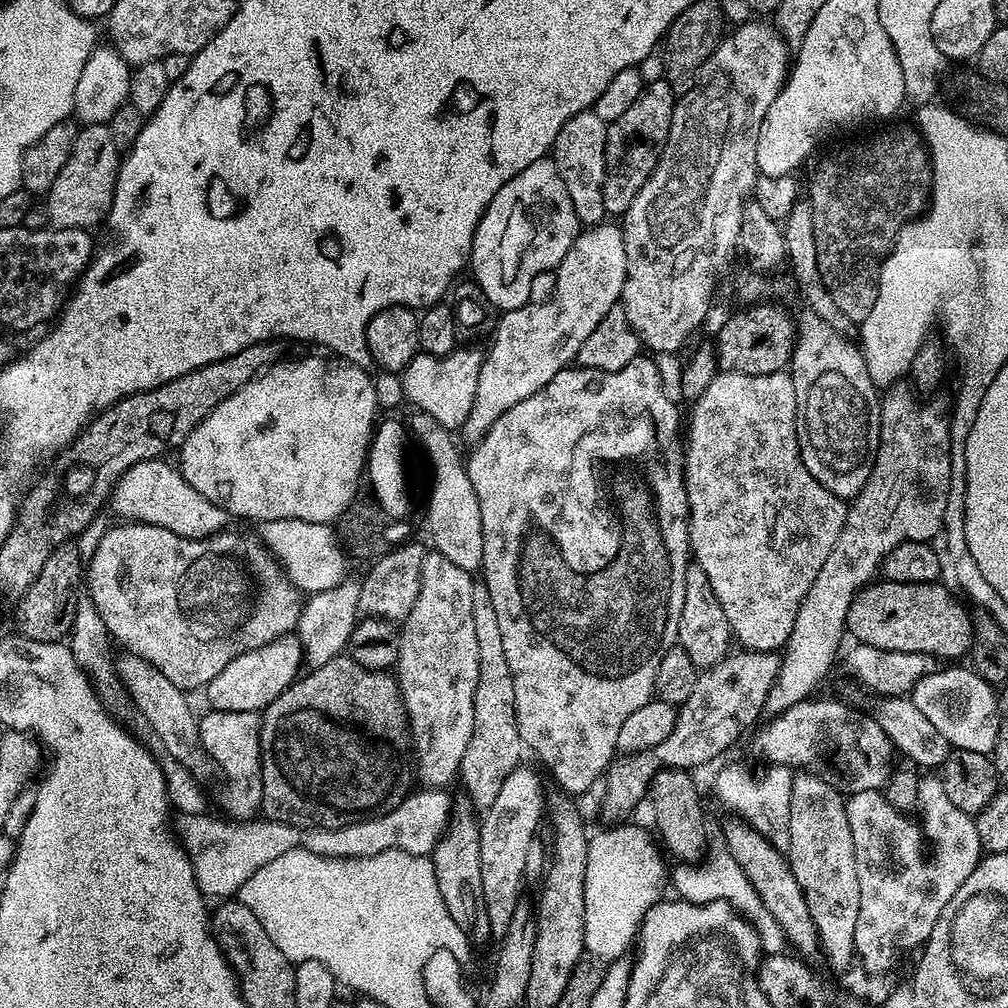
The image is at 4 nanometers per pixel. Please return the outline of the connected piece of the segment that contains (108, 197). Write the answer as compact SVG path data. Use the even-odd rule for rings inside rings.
M86 124L76 133L76 141L70 150L70 158L66 158L66 166L62 166L58 178L54 178L54 186L46 194L46 211L49 225L53 228L82 228L92 230L96 223L103 221L108 215L114 190L116 174L120 170L121 149L116 147L115 138L111 136L108 124Z

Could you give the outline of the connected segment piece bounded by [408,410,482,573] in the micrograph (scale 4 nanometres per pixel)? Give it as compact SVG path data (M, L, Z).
M415 411L408 421L413 437L424 450L433 467L432 488L428 494L428 528L434 542L433 547L456 566L473 573L482 566L482 522L478 498L474 494L467 467L456 448L453 433L433 415Z

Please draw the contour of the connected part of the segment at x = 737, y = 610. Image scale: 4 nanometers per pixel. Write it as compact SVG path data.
M721 371L704 393L695 399L696 406L692 410L692 422L686 426L686 483L688 485L688 542L695 563L702 566L706 578L710 578L710 586L714 586L714 594L726 614L726 622L732 628L733 637L741 640L745 649L753 652L776 652L788 643L794 630L794 622L802 602L814 582L820 577L822 566L826 566L826 558L830 558L830 550L838 542L848 517L848 504L841 497L833 494L822 482L818 482L804 465L800 456L802 447L798 435L798 389L796 381L787 371L774 374L738 374Z

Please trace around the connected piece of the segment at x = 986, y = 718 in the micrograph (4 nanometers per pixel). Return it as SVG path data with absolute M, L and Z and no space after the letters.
M946 666L943 670L937 670L929 676L923 676L917 682L910 693L910 697L914 705L922 710L922 714L926 716L927 721L938 730L938 734L942 734L946 738L953 749L969 747L968 741L968 724L973 724L972 732L976 735L976 744L974 743L975 751L990 754L996 745L998 738L998 730L1000 729L1000 718L1002 715L1001 709L996 709L996 692L997 690L991 683L984 680L978 671L972 668L956 668L960 666Z

